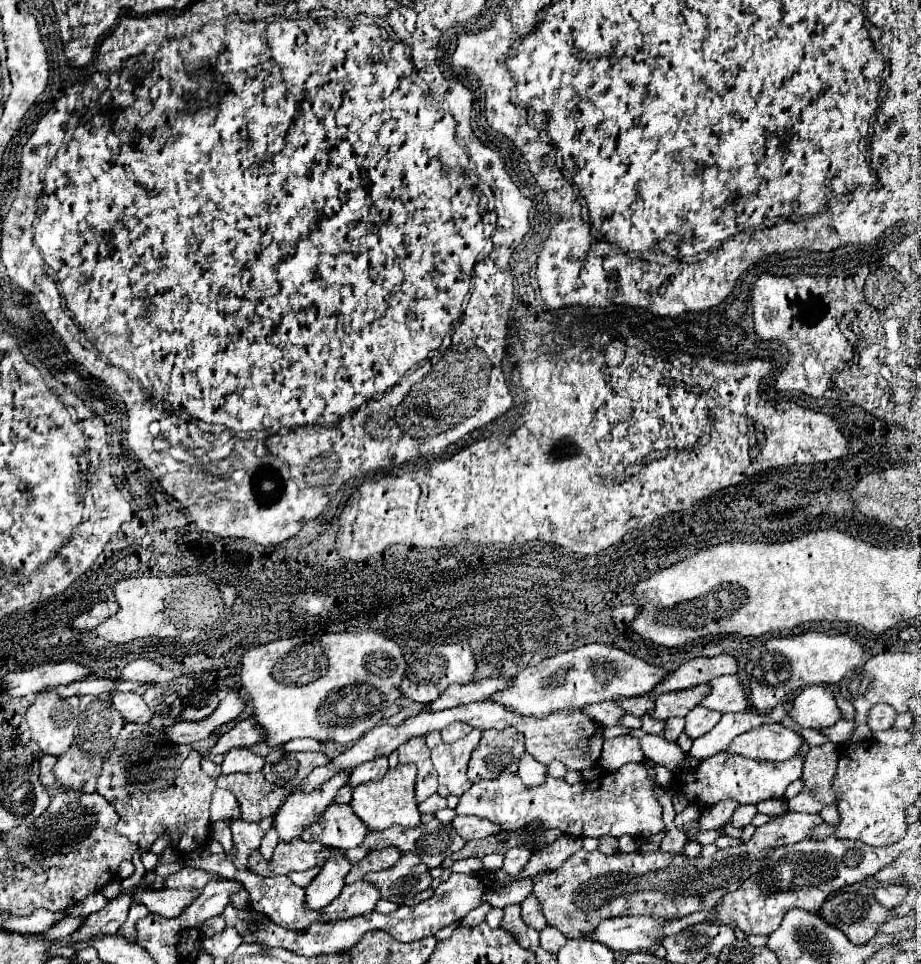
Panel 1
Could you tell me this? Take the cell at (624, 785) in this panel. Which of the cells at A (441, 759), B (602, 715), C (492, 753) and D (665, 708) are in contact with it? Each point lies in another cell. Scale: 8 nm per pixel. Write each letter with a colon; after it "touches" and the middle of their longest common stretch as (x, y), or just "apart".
A: touches (467, 790)
B: apart
C: touches (495, 778)
D: apart

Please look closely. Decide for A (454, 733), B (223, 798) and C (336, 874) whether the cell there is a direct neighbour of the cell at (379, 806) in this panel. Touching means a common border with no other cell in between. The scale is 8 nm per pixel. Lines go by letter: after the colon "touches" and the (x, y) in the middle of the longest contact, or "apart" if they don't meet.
A: apart
B: apart
C: apart

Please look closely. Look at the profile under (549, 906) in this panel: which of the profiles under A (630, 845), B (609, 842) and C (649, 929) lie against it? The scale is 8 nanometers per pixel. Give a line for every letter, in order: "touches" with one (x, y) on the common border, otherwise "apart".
A: touches (628, 853)
B: touches (606, 853)
C: touches (627, 915)

